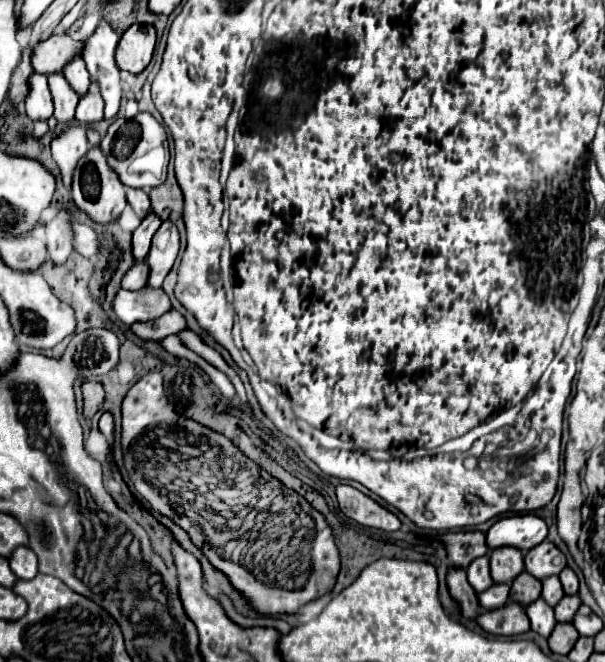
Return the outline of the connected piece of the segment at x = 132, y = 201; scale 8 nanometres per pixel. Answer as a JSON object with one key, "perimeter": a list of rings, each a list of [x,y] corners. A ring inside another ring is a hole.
{"perimeter":[[[128,188],[126,190],[128,194],[128,204],[134,208],[136,216],[138,218],[146,218],[146,214],[150,212],[150,198],[144,190],[134,190],[134,188]]]}

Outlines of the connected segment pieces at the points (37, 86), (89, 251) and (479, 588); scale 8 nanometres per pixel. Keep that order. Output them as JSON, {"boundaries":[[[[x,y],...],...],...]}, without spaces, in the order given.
{"boundaries":[[[[46,74],[30,76],[30,96],[26,96],[26,112],[32,120],[48,120],[52,116],[52,96]]],[[[76,222],[74,224],[74,238],[76,238],[76,244],[74,244],[76,252],[80,252],[86,258],[94,258],[98,254],[100,240],[98,240],[98,234],[94,232],[94,228]]],[[[490,554],[480,556],[478,560],[474,560],[474,564],[470,564],[470,568],[466,568],[468,582],[472,584],[472,588],[476,592],[484,592],[486,588],[490,588],[494,584],[492,576],[490,576],[490,568],[488,568],[488,558],[490,558]]]]}

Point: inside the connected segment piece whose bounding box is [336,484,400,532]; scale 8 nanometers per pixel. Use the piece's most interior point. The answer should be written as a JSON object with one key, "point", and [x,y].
{"point":[358,506]}

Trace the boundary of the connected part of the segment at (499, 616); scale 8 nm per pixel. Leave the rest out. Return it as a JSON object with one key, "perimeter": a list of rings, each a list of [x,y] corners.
{"perimeter":[[[512,602],[504,604],[502,608],[484,612],[476,620],[488,634],[494,636],[516,636],[530,630],[530,620],[526,616],[526,610]]]}

